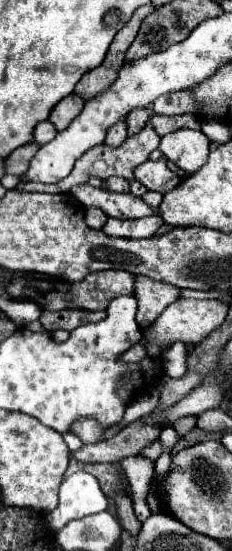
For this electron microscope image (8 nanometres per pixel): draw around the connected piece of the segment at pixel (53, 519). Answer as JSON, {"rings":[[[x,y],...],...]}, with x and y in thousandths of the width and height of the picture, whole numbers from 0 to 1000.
{"rings":[[[302,862],[259,880],[259,913],[198,935],[198,953],[224,964],[267,960],[310,942],[431,931],[466,920],[466,906],[440,895],[422,873],[388,862]]]}

